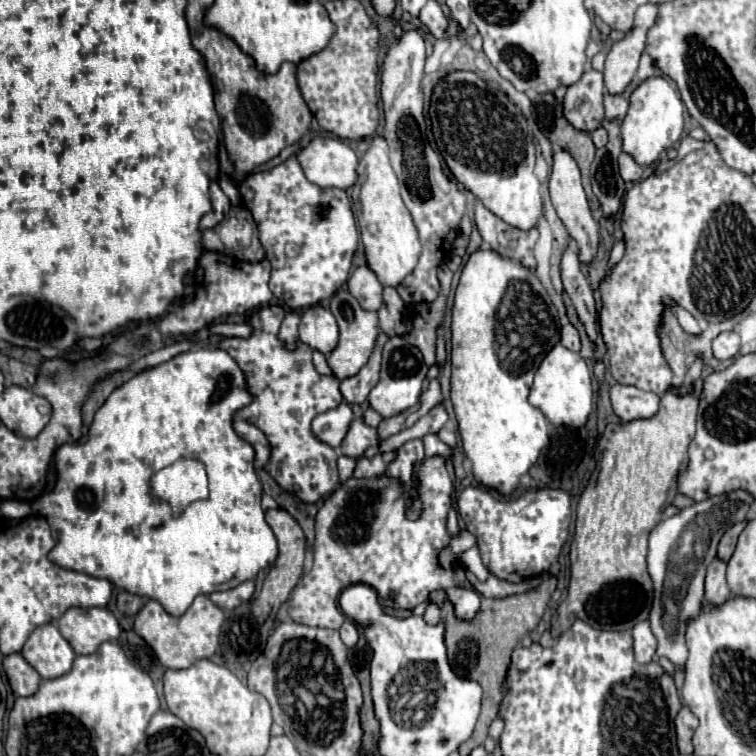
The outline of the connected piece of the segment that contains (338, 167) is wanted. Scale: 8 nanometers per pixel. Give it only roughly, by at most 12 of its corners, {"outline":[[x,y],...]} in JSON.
{"outline":[[315,138],[299,154],[321,188],[351,188],[357,154],[337,138]]}

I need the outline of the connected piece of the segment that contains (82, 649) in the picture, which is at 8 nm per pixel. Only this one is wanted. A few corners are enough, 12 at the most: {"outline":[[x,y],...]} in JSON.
{"outline":[[69,608],[57,628],[75,654],[121,634],[107,608]]}

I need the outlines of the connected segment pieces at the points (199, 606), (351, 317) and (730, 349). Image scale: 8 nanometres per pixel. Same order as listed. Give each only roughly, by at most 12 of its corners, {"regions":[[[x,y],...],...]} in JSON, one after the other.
{"regions":[[[197,596],[183,616],[149,600],[135,632],[171,670],[211,658],[225,614]],[[341,288],[329,302],[339,344],[327,356],[337,378],[367,364],[379,336],[367,312]],[[721,332],[713,340],[717,360],[737,356],[737,332]]]}

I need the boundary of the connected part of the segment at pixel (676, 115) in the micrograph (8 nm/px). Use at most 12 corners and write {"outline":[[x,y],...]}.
{"outline":[[643,80],[621,122],[623,152],[651,166],[683,132],[683,102]]}

